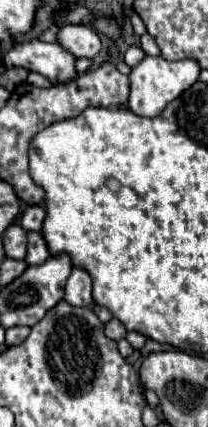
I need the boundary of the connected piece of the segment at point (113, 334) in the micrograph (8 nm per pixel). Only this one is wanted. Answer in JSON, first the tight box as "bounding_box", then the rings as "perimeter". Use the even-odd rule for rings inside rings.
{"bounding_box":[106,319,128,341],"perimeter":[[[112,319],[110,323],[106,323],[106,337],[114,339],[114,341],[120,341],[120,339],[126,337],[126,333],[128,333],[126,327],[118,319]]]}

